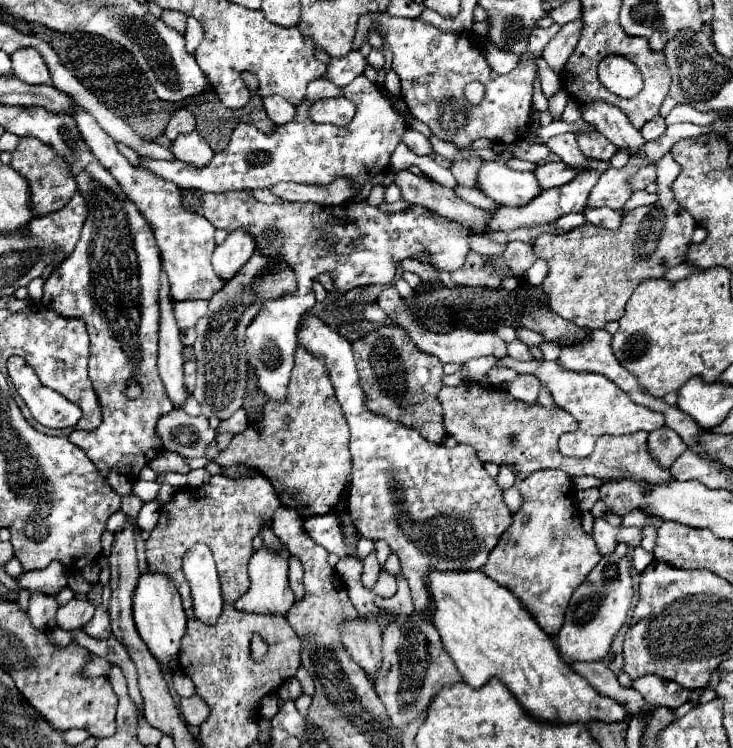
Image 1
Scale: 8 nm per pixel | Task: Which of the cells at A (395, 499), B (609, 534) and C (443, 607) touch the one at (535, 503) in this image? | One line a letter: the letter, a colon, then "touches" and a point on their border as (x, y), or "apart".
A: touches (499, 541)
B: touches (596, 545)
C: touches (519, 602)

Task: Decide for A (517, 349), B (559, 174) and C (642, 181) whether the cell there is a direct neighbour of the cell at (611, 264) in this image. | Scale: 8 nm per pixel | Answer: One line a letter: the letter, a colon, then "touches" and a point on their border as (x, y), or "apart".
A: apart
B: apart
C: touches (656, 171)

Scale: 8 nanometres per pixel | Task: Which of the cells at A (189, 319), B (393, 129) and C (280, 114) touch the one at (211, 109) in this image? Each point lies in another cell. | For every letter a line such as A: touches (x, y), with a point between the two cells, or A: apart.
A: apart
B: touches (251, 124)
C: touches (266, 113)

